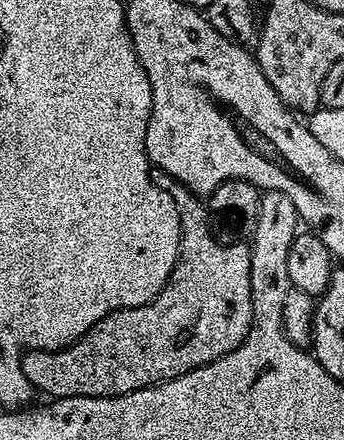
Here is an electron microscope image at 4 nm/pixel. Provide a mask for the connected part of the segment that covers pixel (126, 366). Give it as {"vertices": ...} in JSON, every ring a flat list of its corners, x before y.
{"vertices":[[181,190,180,257,166,285,152,302,141,307,127,307,110,313,95,323,77,343,61,351,26,351,20,364,24,382,29,388,41,391,52,399,79,395,125,395,138,389,154,387,182,377,207,363,218,361,244,340,252,328,252,298,250,297,250,247,244,243,219,243,208,224,209,208,205,200,192,192]]}

